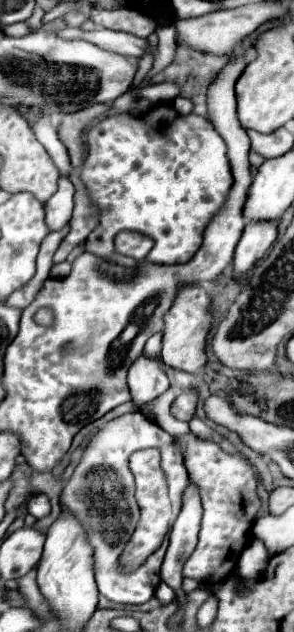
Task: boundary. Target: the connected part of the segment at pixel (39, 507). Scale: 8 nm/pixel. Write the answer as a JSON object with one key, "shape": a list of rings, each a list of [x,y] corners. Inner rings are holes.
{"shape":[[[42,493],[40,495],[34,495],[32,499],[28,499],[26,507],[28,507],[28,513],[34,515],[36,519],[42,519],[42,517],[46,517],[50,513],[50,501]]]}

